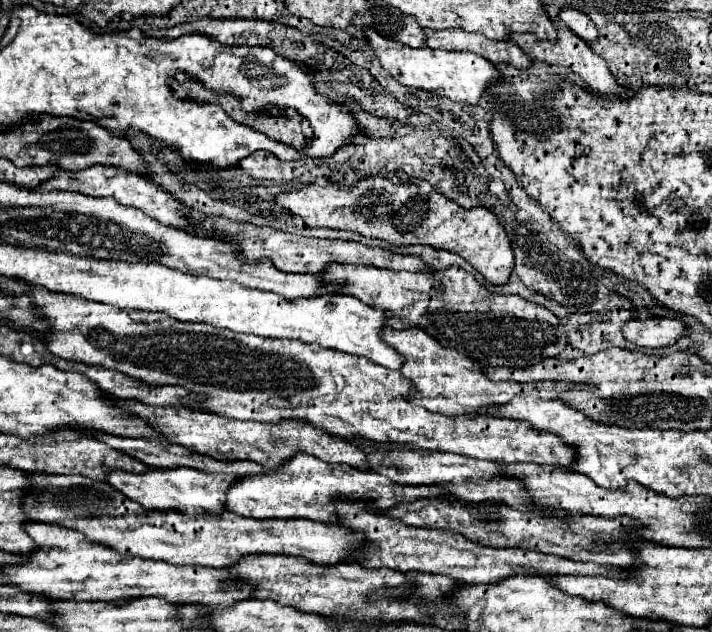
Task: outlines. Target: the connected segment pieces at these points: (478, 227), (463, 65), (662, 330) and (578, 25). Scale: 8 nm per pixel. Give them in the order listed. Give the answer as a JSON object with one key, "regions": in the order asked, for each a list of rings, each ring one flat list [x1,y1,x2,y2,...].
{"regions":[[[380,176,364,178,354,188,338,184,310,184,302,190,278,196,276,202,292,214,300,216,310,228,350,230,366,238,386,240,394,246,426,244,454,252,470,262,494,286,506,284,514,270,514,252,498,218,488,208,466,210,458,206,434,190,426,180,422,180,420,186,392,184]],[[366,28,366,40,380,60,380,64,404,86,422,88,434,92,438,96,446,96,454,102,468,102,478,104,484,90,490,88,494,80,498,80,498,70,486,58,470,52,444,52,444,50,430,50,430,48,410,48,406,44,394,42,390,38,380,36,376,30]],[[634,318,622,326,622,334,628,342,636,346,662,348,686,336,686,326,680,320,670,318,648,318,648,320]],[[564,8,564,10,558,12,558,20,564,22,576,36,586,40,588,44,598,38,598,30,596,30,594,22,590,22,590,18,584,12,580,12,580,10]]]}

